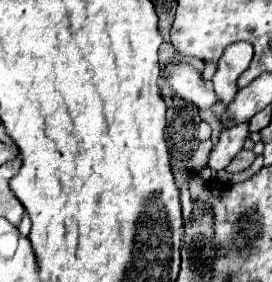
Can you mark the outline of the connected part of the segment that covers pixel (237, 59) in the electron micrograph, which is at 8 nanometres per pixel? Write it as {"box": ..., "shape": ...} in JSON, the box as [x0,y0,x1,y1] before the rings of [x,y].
{"box":[212,43,254,105],"shape":[[[232,43],[226,47],[222,59],[218,61],[218,69],[212,77],[214,93],[218,101],[230,105],[238,93],[236,79],[242,71],[248,69],[254,55],[254,47],[250,43]]]}

